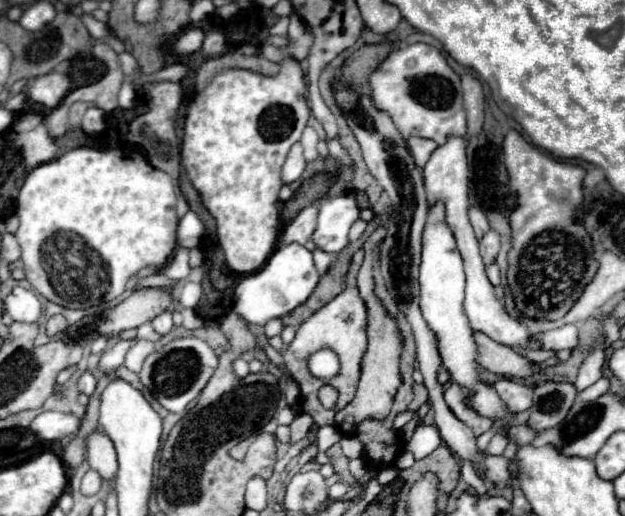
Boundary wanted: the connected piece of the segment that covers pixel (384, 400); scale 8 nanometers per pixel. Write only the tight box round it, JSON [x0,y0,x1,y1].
[337,227,403,435]

